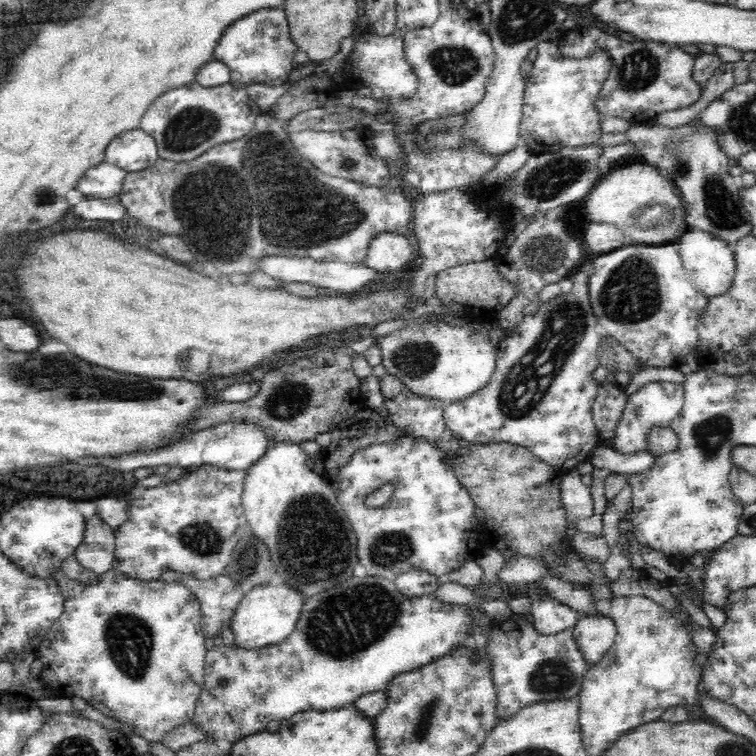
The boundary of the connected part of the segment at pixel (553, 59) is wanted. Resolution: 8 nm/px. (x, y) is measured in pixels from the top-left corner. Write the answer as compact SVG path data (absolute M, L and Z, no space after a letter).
M549 39L540 42L537 50L532 71L524 77L517 145L527 147L532 154L598 142L602 136L602 113L596 102L615 70L612 52L606 46L597 45L585 55L564 56L559 44Z

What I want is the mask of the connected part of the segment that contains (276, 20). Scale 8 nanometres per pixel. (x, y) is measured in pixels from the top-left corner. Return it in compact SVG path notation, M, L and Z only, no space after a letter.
M282 8L269 9L256 12L228 28L216 48L216 60L228 65L232 70L233 81L238 84L280 86L295 68L292 58L297 50L299 47L291 38L287 15Z

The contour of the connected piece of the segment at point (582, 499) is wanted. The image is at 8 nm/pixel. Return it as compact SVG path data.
M576 467L569 468L562 475L563 504L567 509L567 520L590 519L595 514L594 502L588 486L582 482L582 474Z

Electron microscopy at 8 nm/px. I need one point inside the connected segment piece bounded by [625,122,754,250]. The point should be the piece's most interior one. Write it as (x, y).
(690, 159)

